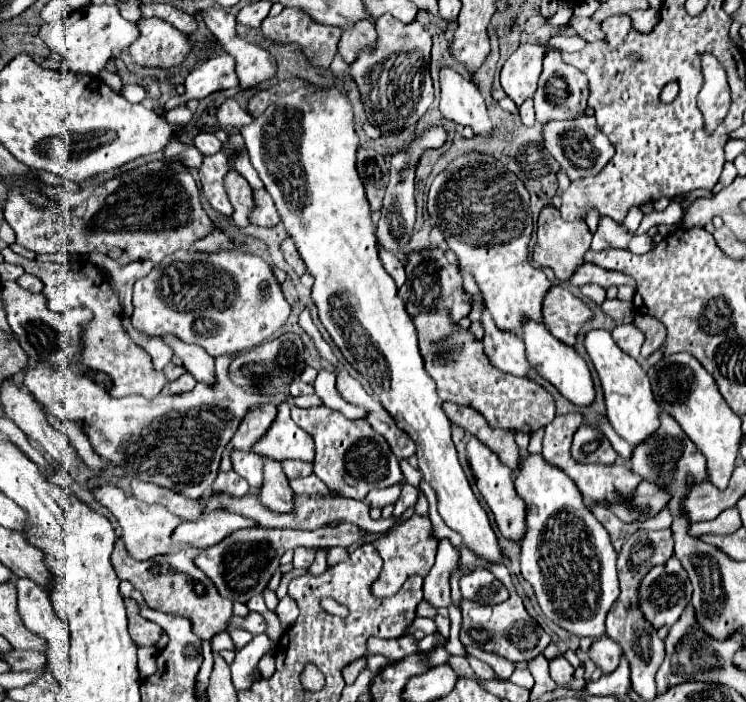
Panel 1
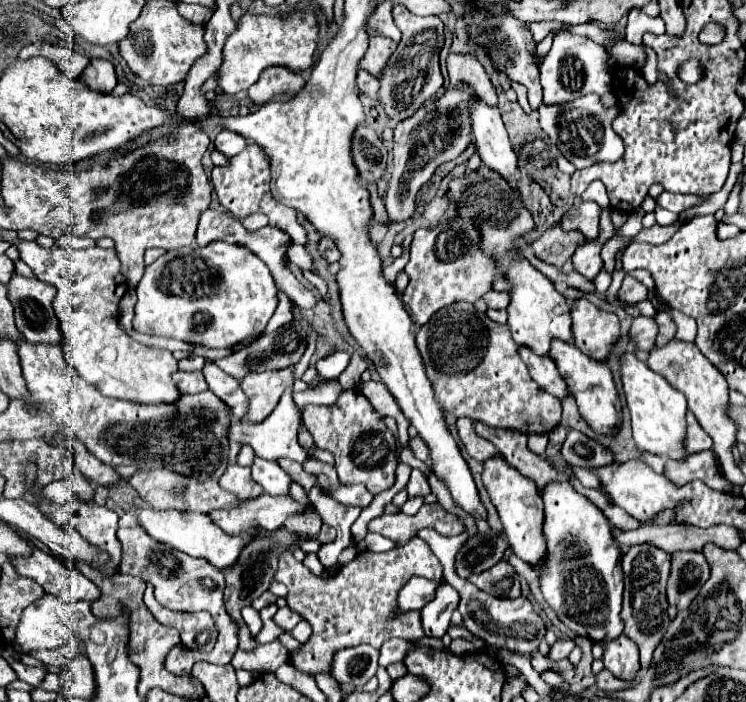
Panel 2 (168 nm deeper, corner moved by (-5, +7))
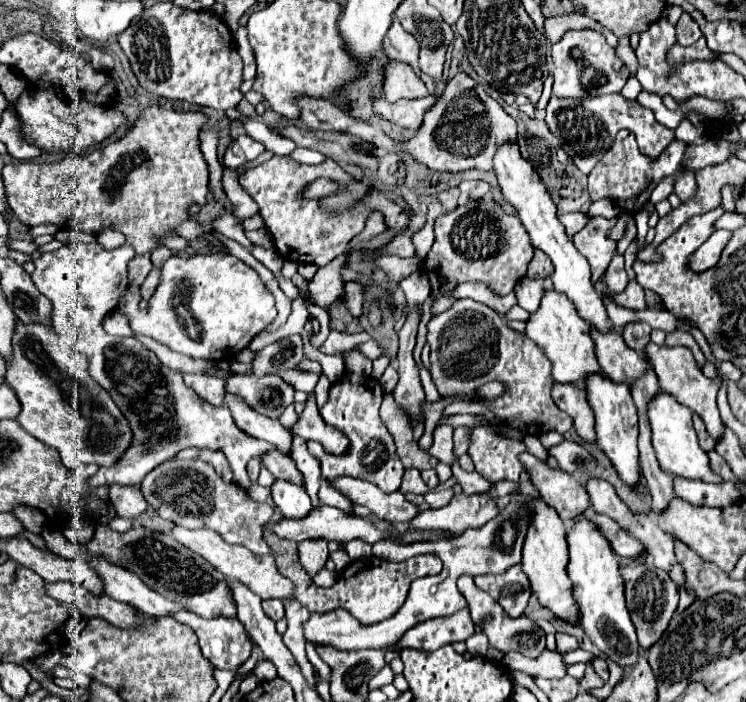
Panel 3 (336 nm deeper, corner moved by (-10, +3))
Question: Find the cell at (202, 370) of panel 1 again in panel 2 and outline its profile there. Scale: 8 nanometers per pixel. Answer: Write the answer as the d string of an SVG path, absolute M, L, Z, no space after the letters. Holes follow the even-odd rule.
M206 360L206 368L202 368L204 378L210 386L210 390L222 400L226 402L236 418L242 418L246 414L246 394L240 388L240 382L236 378L232 378L230 374L222 372L222 368L218 368L212 360Z

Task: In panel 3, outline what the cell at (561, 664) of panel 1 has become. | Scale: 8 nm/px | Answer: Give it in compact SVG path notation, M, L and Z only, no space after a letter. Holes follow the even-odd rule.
M557 632L557 652L569 652L569 650L575 650L577 648L577 640L569 634L563 634L563 632Z

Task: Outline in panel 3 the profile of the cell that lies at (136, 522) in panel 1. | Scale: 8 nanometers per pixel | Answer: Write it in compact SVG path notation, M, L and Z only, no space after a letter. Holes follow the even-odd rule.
M175 526L173 528L173 538L177 542L181 542L183 546L187 546L189 550L201 554L209 564L213 564L219 572L223 572L227 578L239 580L245 586L249 586L255 594L259 594L261 598L279 598L279 600L287 600L293 598L293 584L291 580L287 580L285 576L279 574L277 566L275 566L275 558L273 556L257 556L251 550L247 550L245 546L235 546L235 544L227 544L217 532L201 528L201 530L189 530L183 526Z

